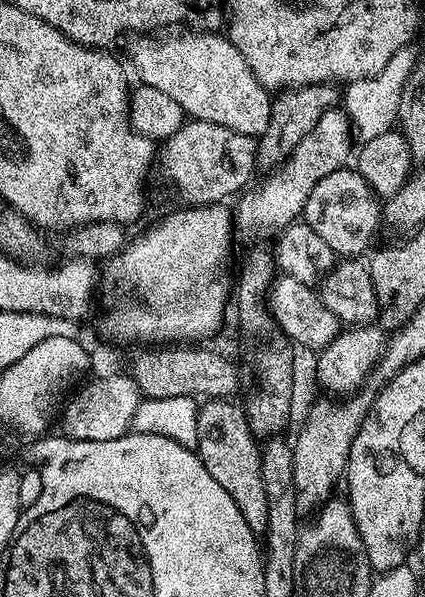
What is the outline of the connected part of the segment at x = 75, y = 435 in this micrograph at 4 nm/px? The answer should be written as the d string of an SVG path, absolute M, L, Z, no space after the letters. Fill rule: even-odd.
M97 376L92 379L96 381L90 382L89 385L81 384L71 394L70 400L62 409L63 436L75 441L109 441L125 436L132 429L134 411L138 411L142 398L132 376L120 376Z

